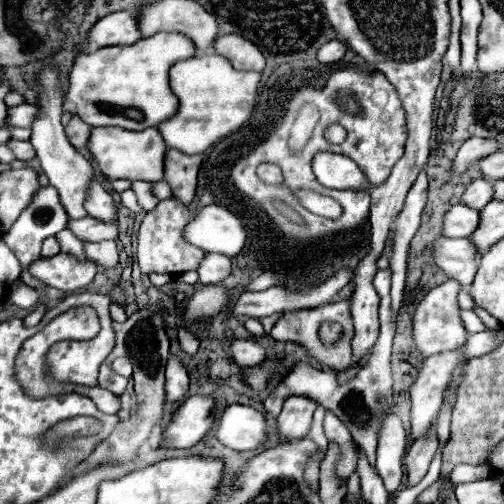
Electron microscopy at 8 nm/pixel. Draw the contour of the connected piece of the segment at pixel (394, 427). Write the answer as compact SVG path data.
M390 411L378 429L378 449L376 449L376 469L384 479L386 489L392 493L402 481L402 461L406 455L406 433L400 419Z

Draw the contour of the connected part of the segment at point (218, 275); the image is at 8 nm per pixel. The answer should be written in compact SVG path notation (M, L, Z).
M208 253L198 267L200 283L222 283L232 273L232 259L220 253Z

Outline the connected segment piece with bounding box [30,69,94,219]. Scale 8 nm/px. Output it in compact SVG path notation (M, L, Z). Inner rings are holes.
M44 69L38 77L40 83L40 115L36 117L36 121L32 123L32 137L30 143L36 149L36 159L42 165L42 171L48 175L50 185L58 191L60 195L60 203L66 209L70 219L82 219L86 217L86 209L84 203L88 199L88 187L94 181L94 167L92 163L68 141L64 127L60 123L62 117L62 91L60 91L60 79L56 69Z

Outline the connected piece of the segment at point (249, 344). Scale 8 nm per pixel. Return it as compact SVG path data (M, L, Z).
M236 339L232 343L232 357L238 365L244 365L244 367L252 367L252 365L260 365L266 357L266 351L252 339Z

